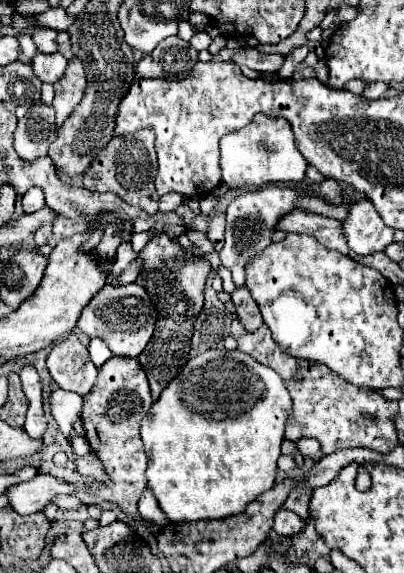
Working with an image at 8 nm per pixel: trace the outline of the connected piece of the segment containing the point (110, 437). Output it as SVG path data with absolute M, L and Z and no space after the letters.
M110 358L98 370L96 384L88 394L82 396L82 424L86 430L86 442L90 444L92 452L102 462L108 480L100 482L94 478L86 478L84 484L102 500L114 502L122 512L132 514L136 522L144 522L148 526L156 526L150 520L144 520L138 512L138 500L146 490L146 454L140 440L140 422L148 414L152 406L148 378L136 358Z

